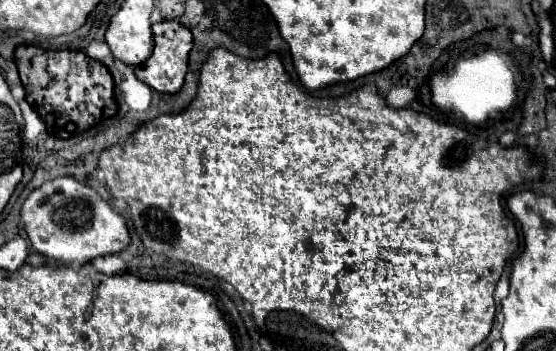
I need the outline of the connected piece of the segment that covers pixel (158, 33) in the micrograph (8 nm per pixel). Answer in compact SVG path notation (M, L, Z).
M178 21L154 23L154 51L152 51L152 57L144 65L134 69L136 77L158 93L178 93L184 85L184 75L188 69L188 53L192 45L194 45L192 33Z

